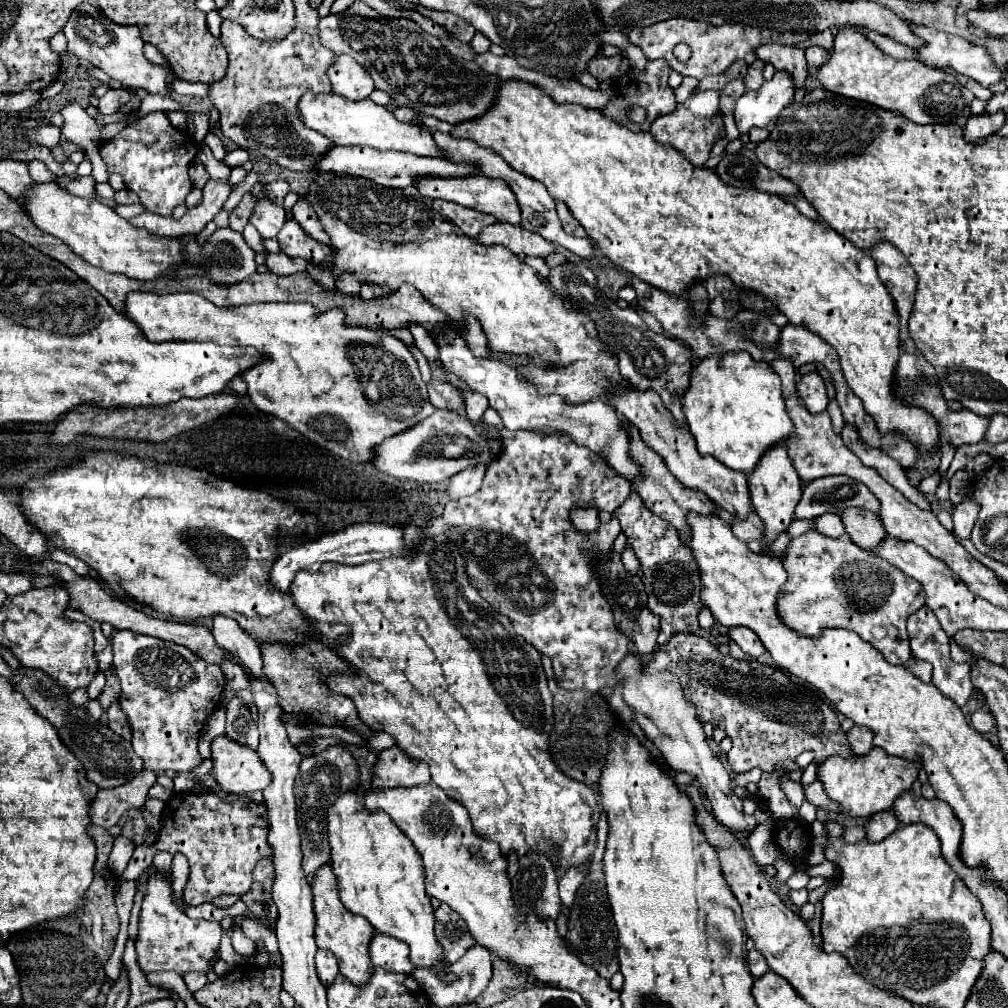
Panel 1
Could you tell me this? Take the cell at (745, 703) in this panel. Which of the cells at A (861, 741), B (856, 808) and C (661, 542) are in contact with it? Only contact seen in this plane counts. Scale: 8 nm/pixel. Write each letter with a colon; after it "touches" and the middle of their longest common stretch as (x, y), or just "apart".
A: touches (847, 743)
B: touches (838, 753)
C: touches (677, 633)

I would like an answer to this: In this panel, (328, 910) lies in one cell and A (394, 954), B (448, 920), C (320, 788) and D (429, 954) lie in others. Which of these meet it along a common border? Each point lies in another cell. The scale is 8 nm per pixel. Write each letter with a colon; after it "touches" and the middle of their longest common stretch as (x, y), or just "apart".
A: touches (368, 951)
B: apart
C: touches (317, 871)
D: touches (344, 904)

